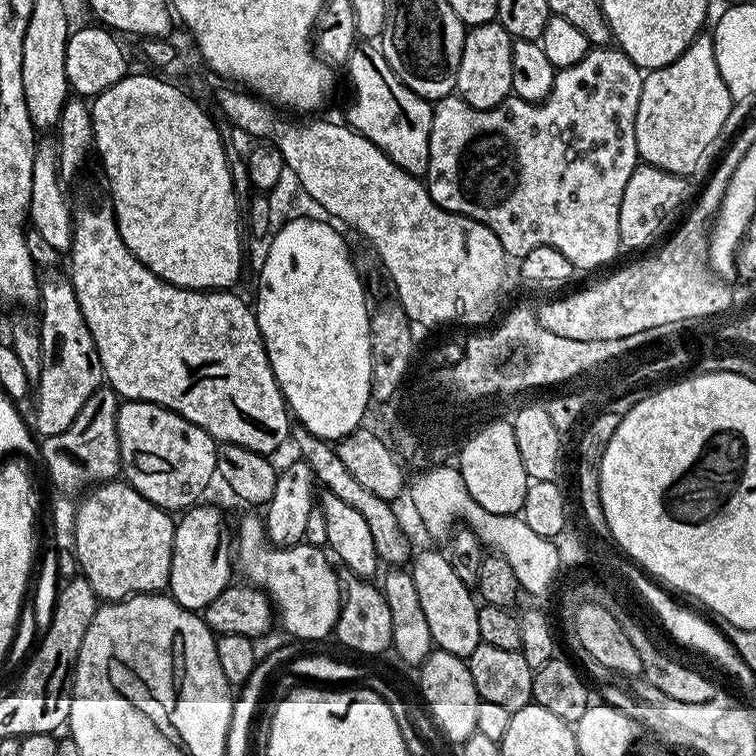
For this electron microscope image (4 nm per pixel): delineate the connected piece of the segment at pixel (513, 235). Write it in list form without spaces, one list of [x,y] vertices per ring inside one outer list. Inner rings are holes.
[[[616,46],[593,47],[584,57],[569,68],[557,71],[554,86],[550,94],[542,101],[523,100],[509,95],[498,106],[493,108],[475,108],[466,103],[458,94],[443,96],[435,101],[430,126],[430,154],[428,155],[428,171],[426,187],[432,201],[448,212],[456,212],[460,216],[469,216],[488,229],[500,240],[505,253],[509,257],[519,258],[530,254],[538,246],[550,246],[558,250],[558,254],[566,254],[572,265],[578,270],[584,268],[600,268],[615,258],[621,251],[620,235],[618,234],[618,210],[622,206],[622,190],[626,190],[626,182],[630,182],[630,174],[634,174],[638,163],[638,146],[634,126],[638,114],[638,98],[642,98],[642,86],[645,73],[637,68],[633,60]]]

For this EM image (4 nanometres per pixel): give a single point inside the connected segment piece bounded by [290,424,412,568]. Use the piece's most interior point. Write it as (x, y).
(392, 546)

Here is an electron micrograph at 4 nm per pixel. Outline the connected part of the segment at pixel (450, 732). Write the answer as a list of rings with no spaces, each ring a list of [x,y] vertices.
[[[433,650],[419,665],[420,692],[428,703],[428,712],[432,720],[444,731],[444,736],[455,746],[462,746],[477,732],[478,706],[480,695],[474,686],[474,678],[470,678],[470,670],[465,657],[455,656],[449,652]]]

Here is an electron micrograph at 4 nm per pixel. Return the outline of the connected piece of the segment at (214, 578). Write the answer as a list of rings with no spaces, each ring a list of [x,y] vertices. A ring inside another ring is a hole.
[[[197,503],[187,509],[175,521],[176,533],[167,587],[172,599],[177,600],[182,607],[193,610],[203,610],[207,604],[214,602],[214,598],[218,598],[218,594],[222,594],[222,590],[233,579],[234,544],[230,532],[228,536],[228,524],[218,509],[204,503]]]

